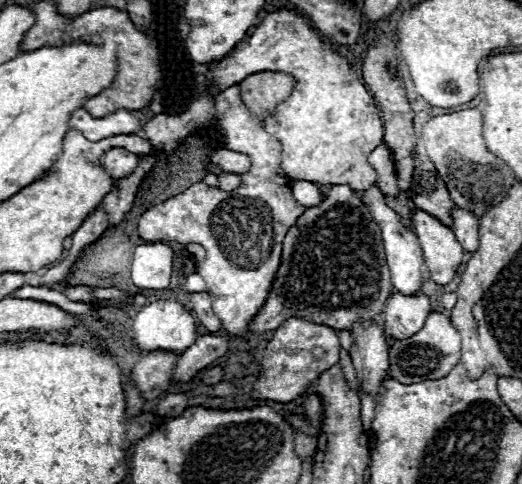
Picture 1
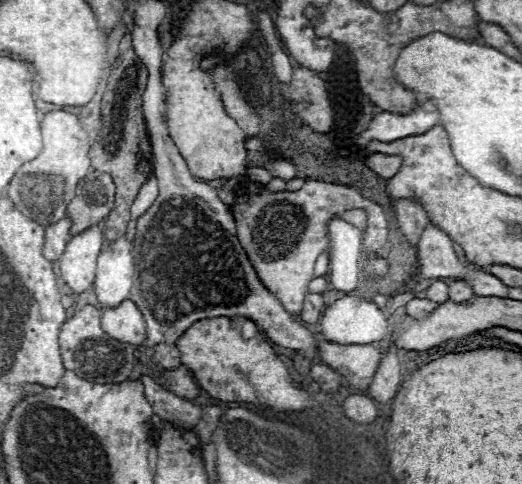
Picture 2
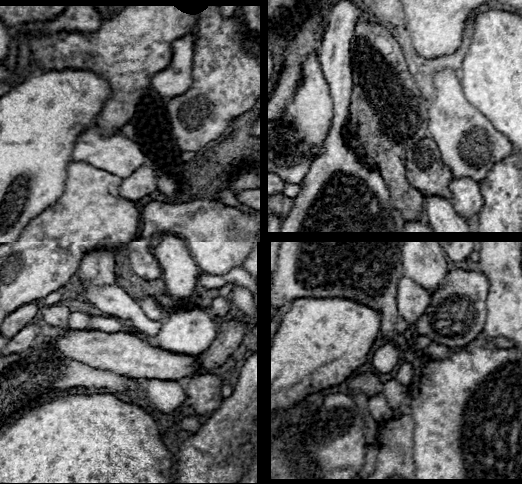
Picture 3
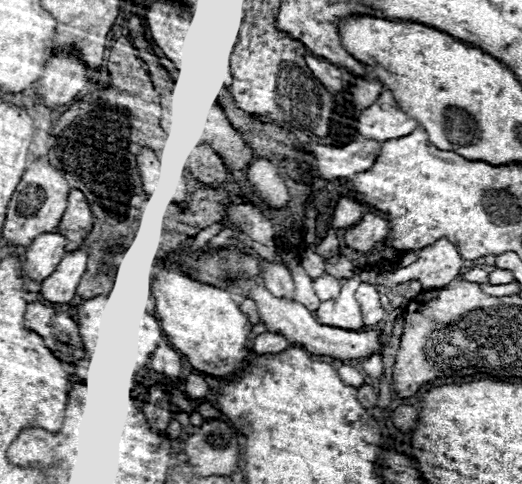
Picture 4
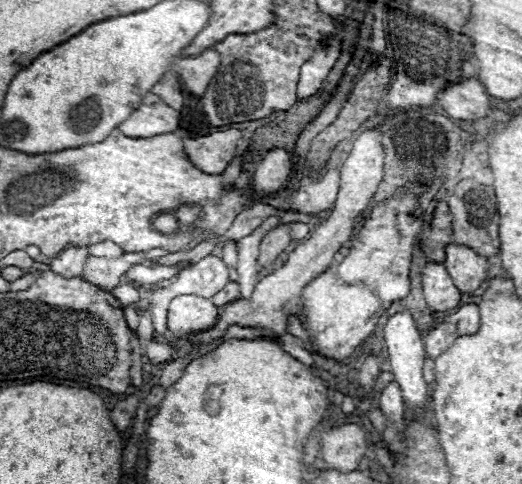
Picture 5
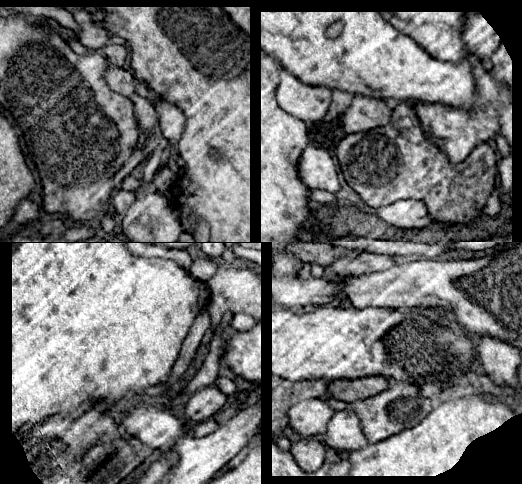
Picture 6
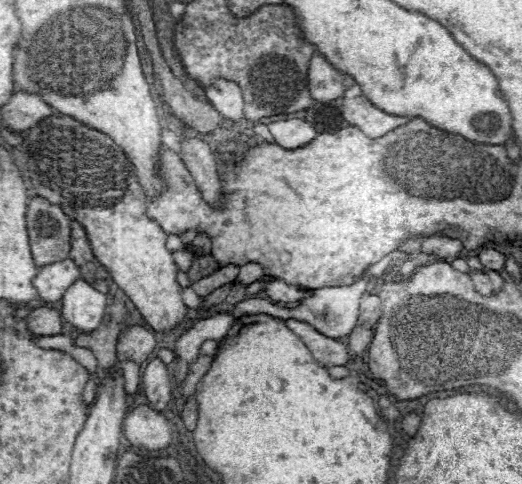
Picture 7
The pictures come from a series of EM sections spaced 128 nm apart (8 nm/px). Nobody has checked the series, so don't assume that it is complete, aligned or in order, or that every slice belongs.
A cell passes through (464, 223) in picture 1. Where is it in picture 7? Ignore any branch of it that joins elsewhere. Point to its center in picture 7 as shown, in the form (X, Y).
(52, 281)

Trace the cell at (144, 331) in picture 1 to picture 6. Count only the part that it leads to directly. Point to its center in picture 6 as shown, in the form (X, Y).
(151, 224)

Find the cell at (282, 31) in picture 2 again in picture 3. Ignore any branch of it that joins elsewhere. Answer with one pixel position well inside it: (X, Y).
(168, 83)

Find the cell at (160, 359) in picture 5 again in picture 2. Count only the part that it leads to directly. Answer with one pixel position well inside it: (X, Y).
(384, 387)

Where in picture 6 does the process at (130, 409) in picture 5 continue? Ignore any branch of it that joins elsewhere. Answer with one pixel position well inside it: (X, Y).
(25, 211)

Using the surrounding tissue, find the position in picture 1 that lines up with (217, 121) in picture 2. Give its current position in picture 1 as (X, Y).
(304, 121)

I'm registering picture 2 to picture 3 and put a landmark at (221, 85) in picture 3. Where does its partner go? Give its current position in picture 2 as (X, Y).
(267, 76)

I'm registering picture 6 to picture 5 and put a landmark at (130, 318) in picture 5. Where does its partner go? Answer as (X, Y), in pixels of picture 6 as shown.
(117, 174)

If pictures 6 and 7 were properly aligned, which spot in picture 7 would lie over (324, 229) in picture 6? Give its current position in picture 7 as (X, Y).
(245, 166)

